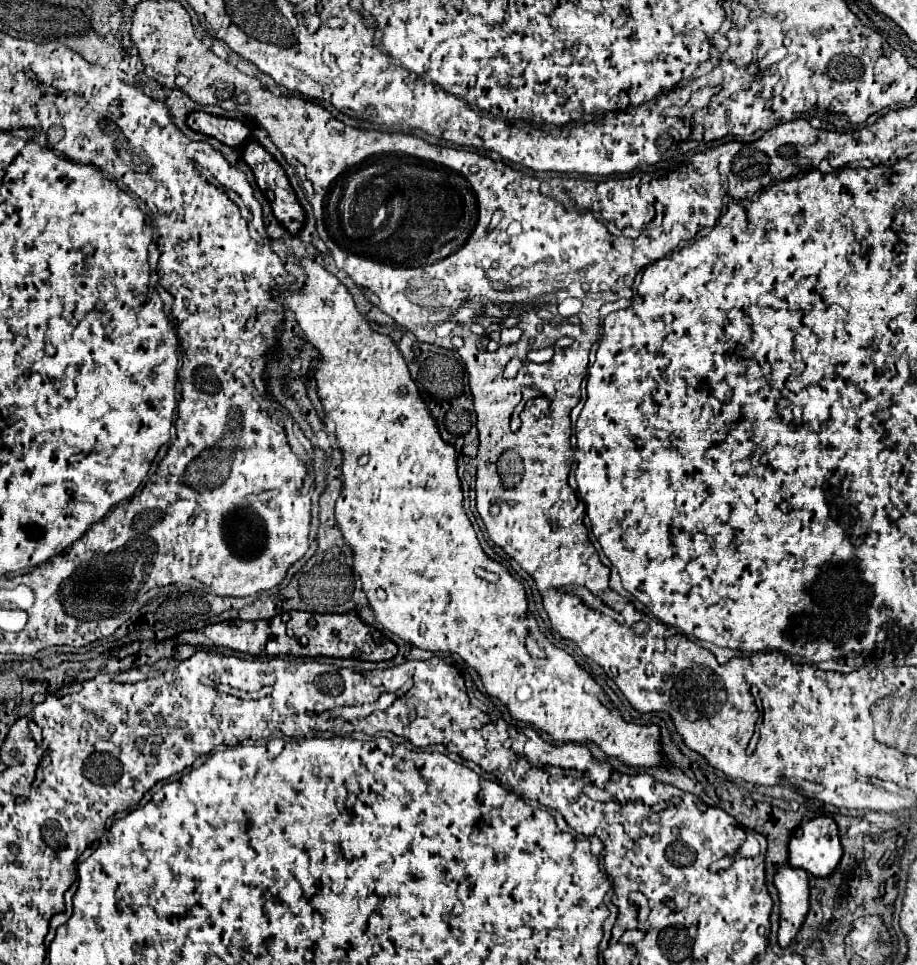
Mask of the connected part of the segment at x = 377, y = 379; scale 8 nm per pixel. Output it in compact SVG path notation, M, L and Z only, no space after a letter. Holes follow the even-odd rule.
M301 258L299 260L299 266L303 268L305 272L305 284L303 288L297 288L297 290L283 290L279 294L281 300L285 298L291 298L291 312L301 328L301 334L303 338L307 340L307 344L311 344L315 350L317 350L317 358L315 358L315 380L317 380L317 390L319 390L319 398L321 398L321 404L323 404L323 412L325 416L333 422L335 426L335 436L337 436L337 442L339 442L339 448L341 448L341 454L343 454L343 464L341 464L341 472L343 472L343 488L341 488L341 496L337 498L337 506L335 506L335 520L337 520L337 526L345 538L345 542L351 546L351 552L353 552L353 572L359 576L361 580L361 590L365 592L367 600L369 600L369 608L373 610L375 614L375 622L379 622L385 630L389 630L391 634L403 638L405 642L417 646L417 648L423 648L423 650L429 650L429 652L455 652L459 654L471 668L475 668L483 680L483 686L487 690L489 696L495 696L499 698L511 712L511 716L515 720L521 720L521 722L527 722L527 724L533 724L537 726L539 730L547 732L555 742L593 742L597 744L605 756L609 758L617 758L619 762L623 762L625 766L629 768L639 768L639 770L647 770L647 768L661 768L661 770L671 770L673 764L667 762L665 754L663 754L663 746L661 746L661 728L657 724L649 724L649 726L633 726L633 724L627 724L621 716L619 716L619 710L609 702L609 706L605 706L601 702L601 694L603 688L591 678L589 672L585 672L583 668L577 666L577 662L563 650L555 648L553 644L549 644L549 640L539 632L537 628L537 622L535 618L527 612L527 596L525 596L525 588L521 582L517 582L509 570L503 565L493 562L481 548L477 536L475 536L475 530L467 518L467 514L463 512L463 490L461 488L461 482L459 482L459 476L457 476L457 456L455 456L455 448L447 442L443 442L441 434L439 434L439 428L437 428L437 422L435 418L431 416L427 404L423 402L419 390L417 390L417 384L413 382L411 374L409 374L409 368L407 368L407 362L403 358L403 354L399 352L399 348L395 346L395 342L391 340L391 336L387 334L379 334L371 328L371 324L357 312L355 308L355 302L353 302L353 296L349 294L347 286L343 286L333 274L329 274L323 266L319 266L317 262L311 262L307 258ZM405 384L409 388L409 396L407 398L399 398L397 396L397 386ZM479 568L485 568L489 572L495 572L497 574L497 582L487 582L485 578L481 578L477 574ZM531 636L537 646L541 648L543 656L541 658L533 658L525 646L525 638Z

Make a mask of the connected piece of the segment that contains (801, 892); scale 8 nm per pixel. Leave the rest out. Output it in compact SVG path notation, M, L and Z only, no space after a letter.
M783 866L775 874L775 888L779 890L781 898L779 946L789 948L809 914L809 872L801 868Z

